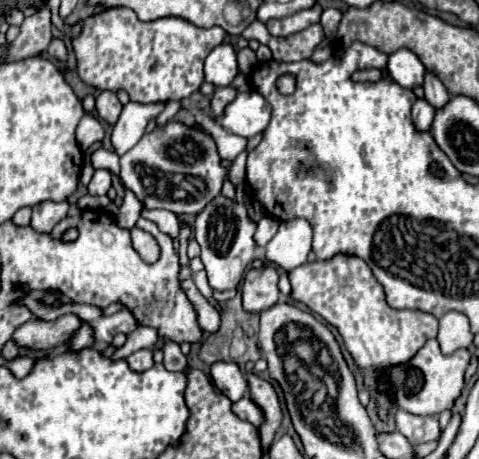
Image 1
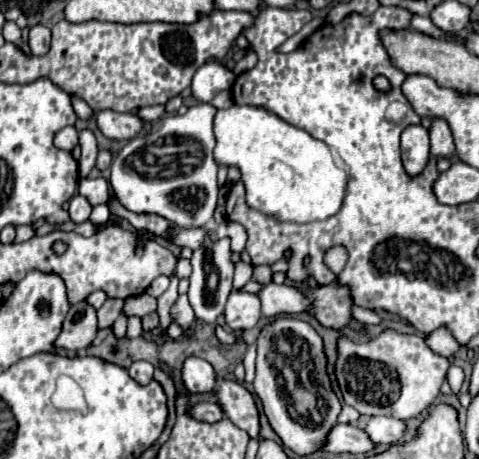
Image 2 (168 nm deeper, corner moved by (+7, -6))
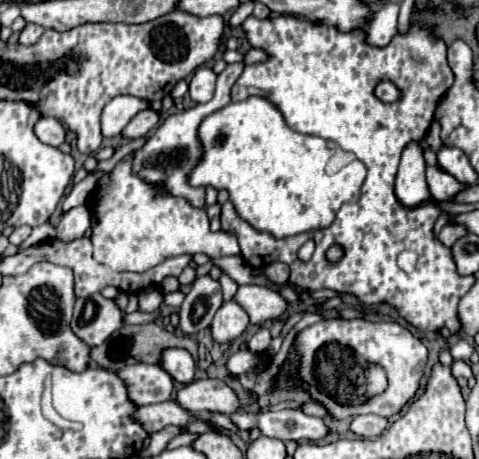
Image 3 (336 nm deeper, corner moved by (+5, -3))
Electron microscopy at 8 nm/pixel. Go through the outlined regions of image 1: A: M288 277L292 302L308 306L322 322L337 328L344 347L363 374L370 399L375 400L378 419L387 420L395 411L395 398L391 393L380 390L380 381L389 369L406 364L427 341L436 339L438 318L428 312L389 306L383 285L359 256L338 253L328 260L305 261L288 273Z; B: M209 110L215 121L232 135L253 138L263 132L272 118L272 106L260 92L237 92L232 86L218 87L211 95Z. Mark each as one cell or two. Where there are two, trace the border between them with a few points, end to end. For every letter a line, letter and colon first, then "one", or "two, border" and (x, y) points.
A: one
B: two, border (237, 92), (236, 96), (224, 109), (223, 115), (219, 120), (220, 122)

